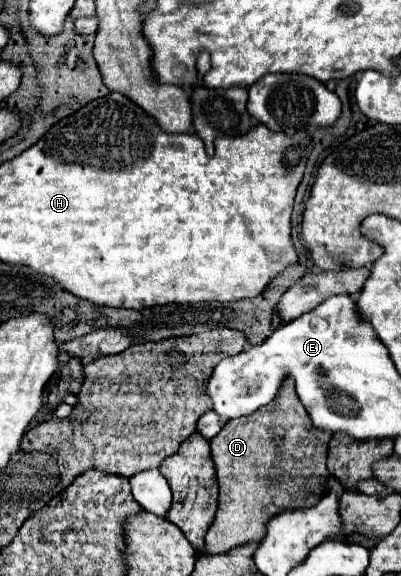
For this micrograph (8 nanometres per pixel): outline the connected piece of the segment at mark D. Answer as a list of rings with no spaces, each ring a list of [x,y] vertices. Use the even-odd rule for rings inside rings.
[[[287,382],[281,388],[279,396],[269,406],[263,406],[249,416],[229,420],[221,428],[221,432],[211,440],[211,456],[213,456],[213,462],[217,468],[217,480],[219,480],[219,508],[205,536],[203,552],[221,554],[247,542],[259,542],[265,534],[265,522],[271,516],[279,514],[281,510],[315,506],[325,496],[323,482],[325,478],[329,478],[329,472],[325,466],[329,440],[331,440],[329,432],[321,432],[313,428],[311,418],[301,406],[291,382]]]

